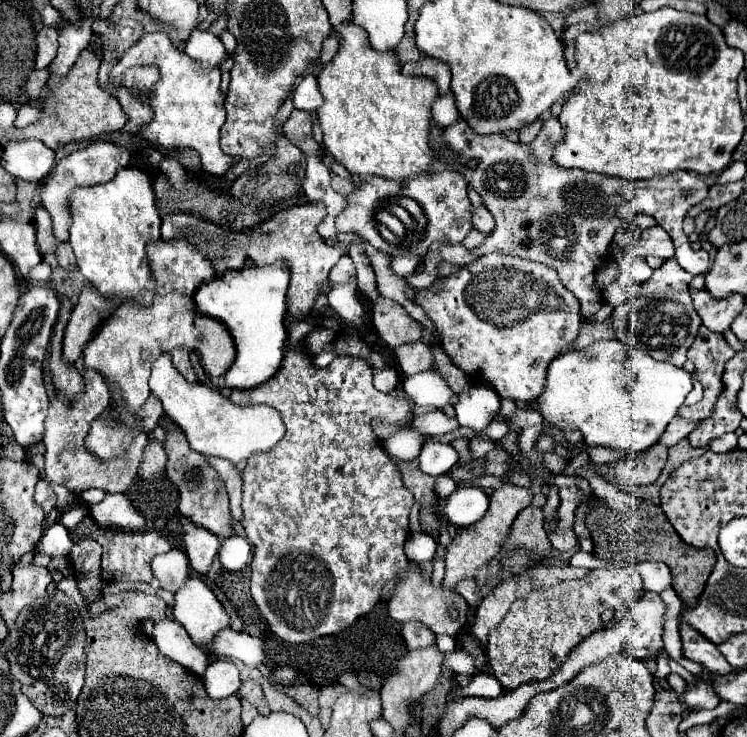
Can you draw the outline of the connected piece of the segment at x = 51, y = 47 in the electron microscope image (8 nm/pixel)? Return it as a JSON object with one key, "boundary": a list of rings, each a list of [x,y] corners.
{"boundary":[[[43,28],[37,34],[35,68],[49,68],[57,54],[57,28]]]}

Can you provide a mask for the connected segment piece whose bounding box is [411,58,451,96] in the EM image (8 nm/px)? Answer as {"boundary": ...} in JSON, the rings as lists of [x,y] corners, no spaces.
{"boundary":[[[423,58],[419,62],[413,62],[411,68],[413,68],[413,74],[427,76],[427,78],[435,80],[437,86],[439,86],[439,96],[443,96],[443,94],[449,92],[451,70],[449,70],[449,66],[445,62],[437,60],[437,58]]]}

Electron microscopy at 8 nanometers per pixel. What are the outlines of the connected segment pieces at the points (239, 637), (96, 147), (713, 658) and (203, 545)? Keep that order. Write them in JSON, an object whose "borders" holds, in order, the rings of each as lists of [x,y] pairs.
{"borders":[[[[223,628],[221,632],[217,632],[213,642],[209,642],[205,650],[217,658],[241,660],[251,668],[263,662],[263,642],[249,636],[247,632],[235,632],[231,628]]],[[[97,140],[93,144],[89,144],[83,150],[77,150],[73,154],[69,154],[67,158],[59,160],[55,170],[45,178],[43,182],[43,192],[41,192],[41,202],[45,206],[45,210],[53,216],[53,226],[55,228],[69,228],[69,192],[75,186],[91,186],[91,184],[101,184],[101,182],[109,182],[115,172],[119,168],[125,168],[131,160],[131,154],[125,146],[117,146],[113,142],[105,142],[105,140]]],[[[681,624],[681,642],[683,642],[683,656],[685,658],[705,666],[707,670],[711,670],[715,674],[729,672],[731,666],[727,664],[725,656],[721,656],[717,646],[713,642],[705,640],[705,636],[695,632],[693,628],[687,628],[687,624]]],[[[185,516],[179,518],[179,524],[181,524],[181,538],[185,544],[185,552],[189,556],[191,568],[199,574],[205,574],[211,568],[211,562],[221,548],[217,536],[201,526],[195,526]]]]}

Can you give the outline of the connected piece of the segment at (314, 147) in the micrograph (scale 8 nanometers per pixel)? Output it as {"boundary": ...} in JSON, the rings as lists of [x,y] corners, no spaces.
{"boundary":[[[293,110],[291,116],[289,116],[289,120],[283,126],[283,132],[303,152],[315,152],[315,154],[319,154],[319,144],[311,136],[311,116],[309,116],[309,112]]]}

